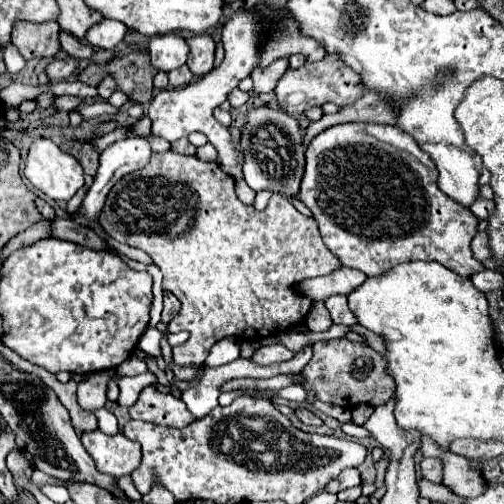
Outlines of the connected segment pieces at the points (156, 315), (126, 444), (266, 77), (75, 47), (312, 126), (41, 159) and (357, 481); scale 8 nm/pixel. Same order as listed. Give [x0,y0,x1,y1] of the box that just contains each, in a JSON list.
[[107,245,163,326],[81,429,141,479],[251,59,289,93],[61,31,93,59],[303,95,391,145],[23,137,83,201],[327,469,361,493]]

